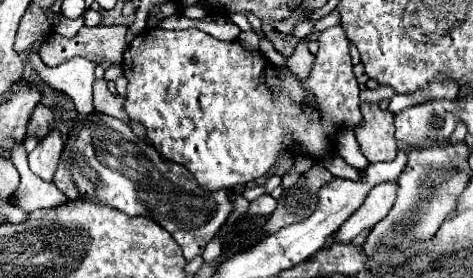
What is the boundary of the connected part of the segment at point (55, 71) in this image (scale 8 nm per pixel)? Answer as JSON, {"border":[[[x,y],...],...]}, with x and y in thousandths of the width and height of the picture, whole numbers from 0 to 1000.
{"border":[[[72,183],[55,191],[55,219],[63,241],[80,263],[80,277],[118,320],[123,335],[135,335],[156,363],[156,392],[169,414],[186,414],[199,399],[195,378],[195,299],[199,299],[199,227],[156,205],[123,241],[97,241]]]}

